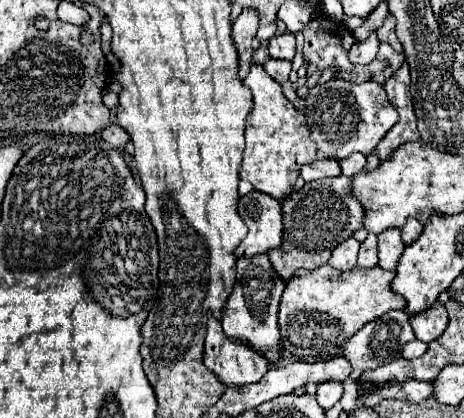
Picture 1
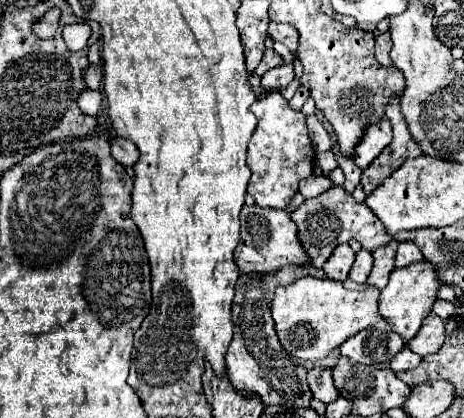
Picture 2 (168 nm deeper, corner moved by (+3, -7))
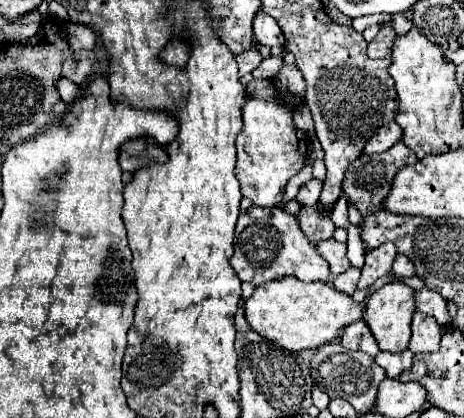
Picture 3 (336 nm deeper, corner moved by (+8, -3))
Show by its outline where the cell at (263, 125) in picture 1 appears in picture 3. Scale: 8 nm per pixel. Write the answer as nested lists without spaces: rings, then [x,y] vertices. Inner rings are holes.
[[[248,99],[242,107],[244,129],[236,139],[238,163],[236,177],[240,179],[242,195],[252,199],[254,205],[274,207],[284,197],[284,187],[294,177],[306,159],[306,135],[294,125],[292,111],[276,99]]]

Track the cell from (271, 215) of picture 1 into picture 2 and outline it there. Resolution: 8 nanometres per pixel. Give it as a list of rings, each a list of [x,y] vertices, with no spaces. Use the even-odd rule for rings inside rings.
[[[245,205],[241,209],[241,243],[235,249],[235,263],[243,273],[275,273],[285,265],[307,265],[311,259],[297,239],[297,225],[287,211]]]

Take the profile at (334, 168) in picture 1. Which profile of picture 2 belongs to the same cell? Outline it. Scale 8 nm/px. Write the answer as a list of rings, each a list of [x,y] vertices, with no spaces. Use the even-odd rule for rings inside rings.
[[[311,175],[309,179],[301,181],[299,183],[299,193],[305,197],[305,199],[311,199],[311,197],[317,197],[321,193],[325,193],[329,187],[333,187],[333,181],[327,177],[327,175]]]

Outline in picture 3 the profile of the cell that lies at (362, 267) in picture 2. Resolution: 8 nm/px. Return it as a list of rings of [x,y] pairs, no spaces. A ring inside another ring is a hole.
[[[350,267],[346,273],[342,273],[342,275],[338,275],[334,279],[334,287],[336,287],[336,291],[352,295],[356,291],[358,279],[360,279],[360,269],[358,267]]]

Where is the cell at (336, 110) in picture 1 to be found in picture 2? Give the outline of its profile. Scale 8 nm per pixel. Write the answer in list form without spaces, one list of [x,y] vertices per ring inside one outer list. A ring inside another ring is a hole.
[[[383,119],[379,125],[373,125],[369,127],[369,131],[365,131],[365,139],[357,145],[357,155],[353,157],[353,161],[361,169],[369,167],[369,163],[391,143],[391,139],[393,139],[391,123]]]

